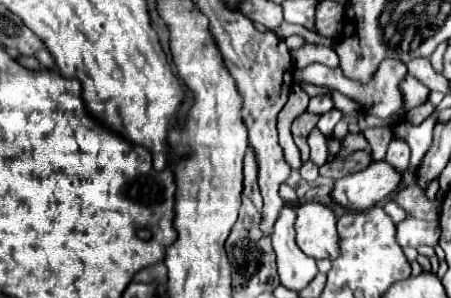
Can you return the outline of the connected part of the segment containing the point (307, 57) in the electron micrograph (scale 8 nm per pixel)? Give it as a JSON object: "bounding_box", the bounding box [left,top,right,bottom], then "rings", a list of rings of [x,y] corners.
{"bounding_box":[292,43,340,69],"rings":[[[306,43],[302,49],[292,51],[292,55],[294,55],[294,63],[296,63],[298,69],[304,69],[306,65],[312,65],[312,63],[322,63],[326,67],[338,67],[340,65],[336,51],[332,51],[324,45]]]}

